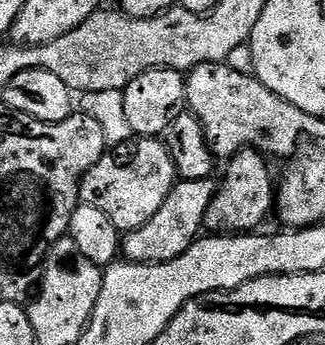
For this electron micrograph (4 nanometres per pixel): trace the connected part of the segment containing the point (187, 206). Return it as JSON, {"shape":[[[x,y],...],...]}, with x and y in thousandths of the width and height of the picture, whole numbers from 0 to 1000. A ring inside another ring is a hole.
{"shape":[[[652,519],[557,522],[535,533],[529,562],[489,597],[477,632],[465,632],[428,667],[382,675],[372,730],[400,765],[498,765],[551,748],[597,696],[622,681],[628,626],[668,557],[671,536]]]}

